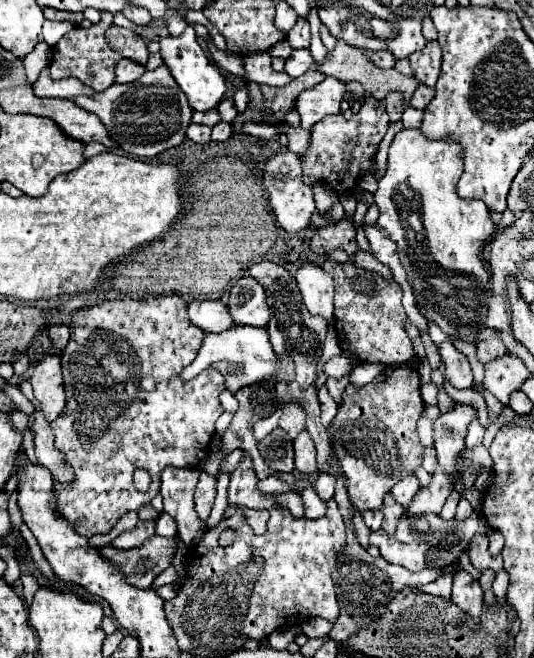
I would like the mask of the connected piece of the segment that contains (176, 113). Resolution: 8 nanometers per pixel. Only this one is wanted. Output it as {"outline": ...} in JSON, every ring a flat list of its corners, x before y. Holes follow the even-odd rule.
{"outline":[[165,62,153,70,145,72,137,82,133,84,123,84,115,86,111,94,97,94,89,86,77,82,75,78,61,78,61,80,51,80,49,76,49,66,45,66,39,74,39,78,33,84,35,96,39,98,65,98,75,102,77,106,85,108,87,112,93,112,99,116,99,120,105,124,113,140,117,140,119,148,125,154,131,156,143,156,143,158,153,158,173,146,179,146,185,138,185,130,191,122,193,110,189,110,189,102,185,102,185,94,181,94,181,88,177,82,173,82,173,76,169,74,169,68],[137,104,137,112,131,112,131,108]]}

